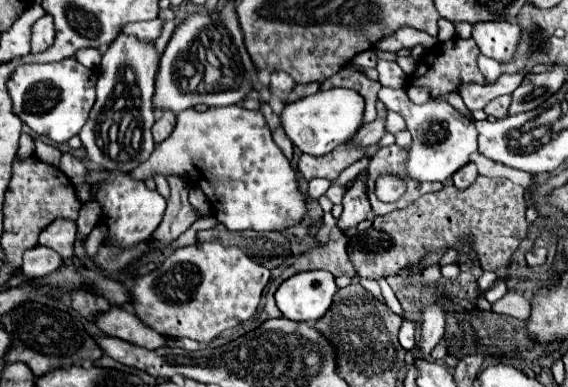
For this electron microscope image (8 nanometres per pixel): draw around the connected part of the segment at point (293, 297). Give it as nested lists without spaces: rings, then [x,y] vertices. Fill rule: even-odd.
[[[302,271],[278,287],[276,305],[286,319],[316,323],[332,305],[336,291],[332,273]]]

